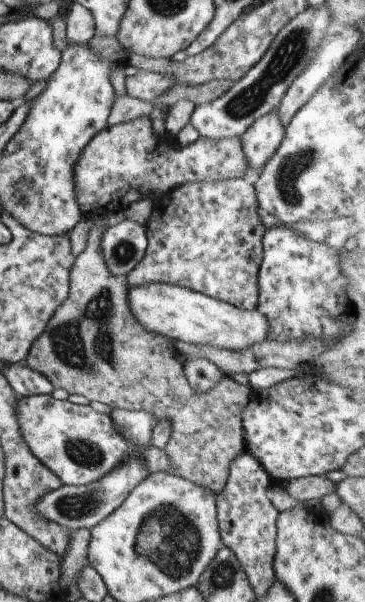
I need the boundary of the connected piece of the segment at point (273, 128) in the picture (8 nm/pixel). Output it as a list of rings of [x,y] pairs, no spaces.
[[[277,106],[275,110],[257,119],[245,131],[245,134],[240,136],[242,149],[251,170],[261,172],[264,164],[271,160],[283,142],[285,131]]]

